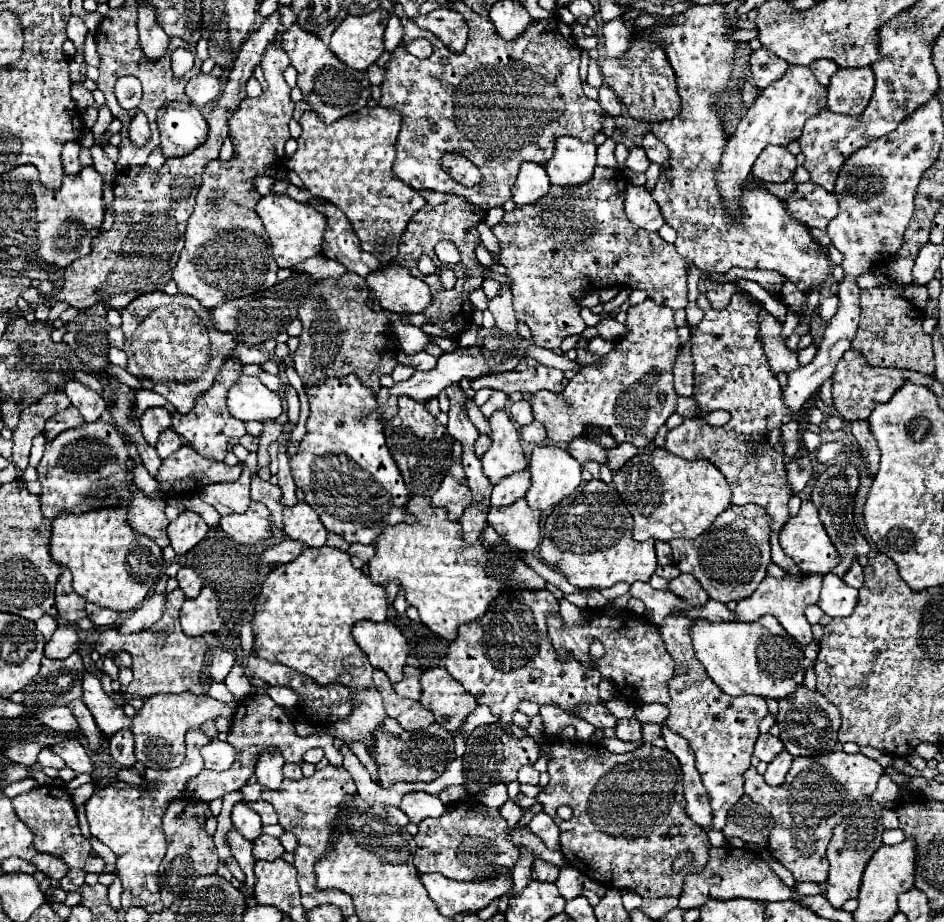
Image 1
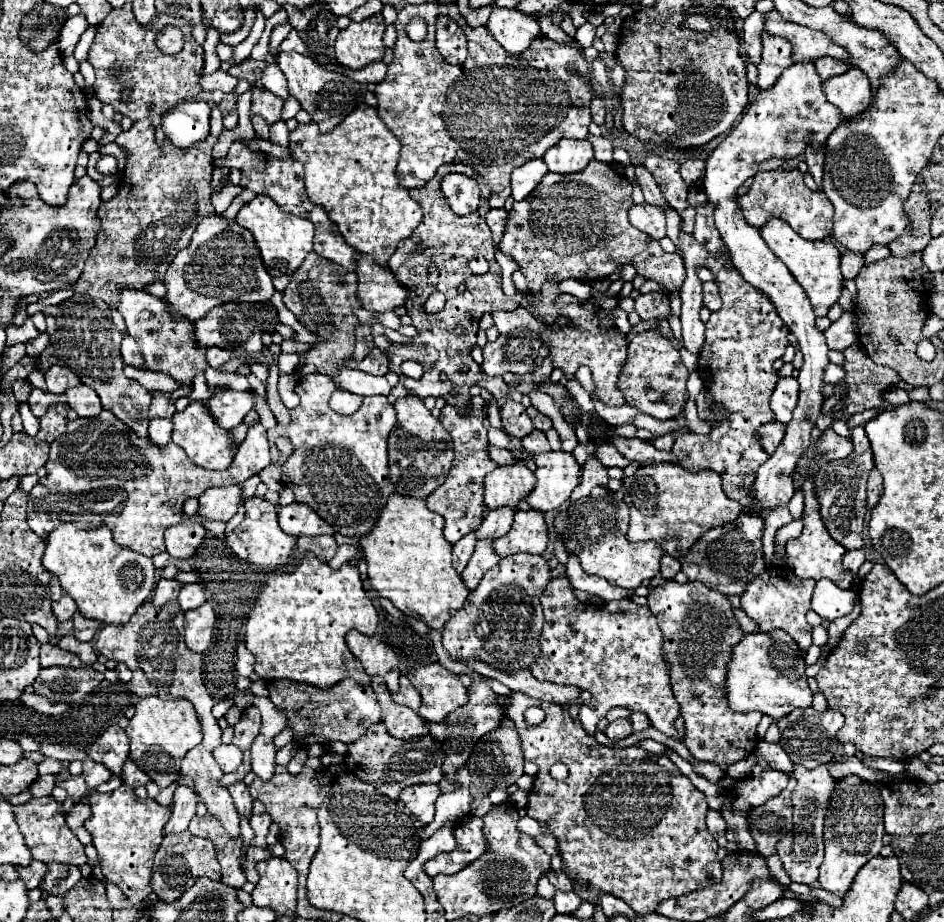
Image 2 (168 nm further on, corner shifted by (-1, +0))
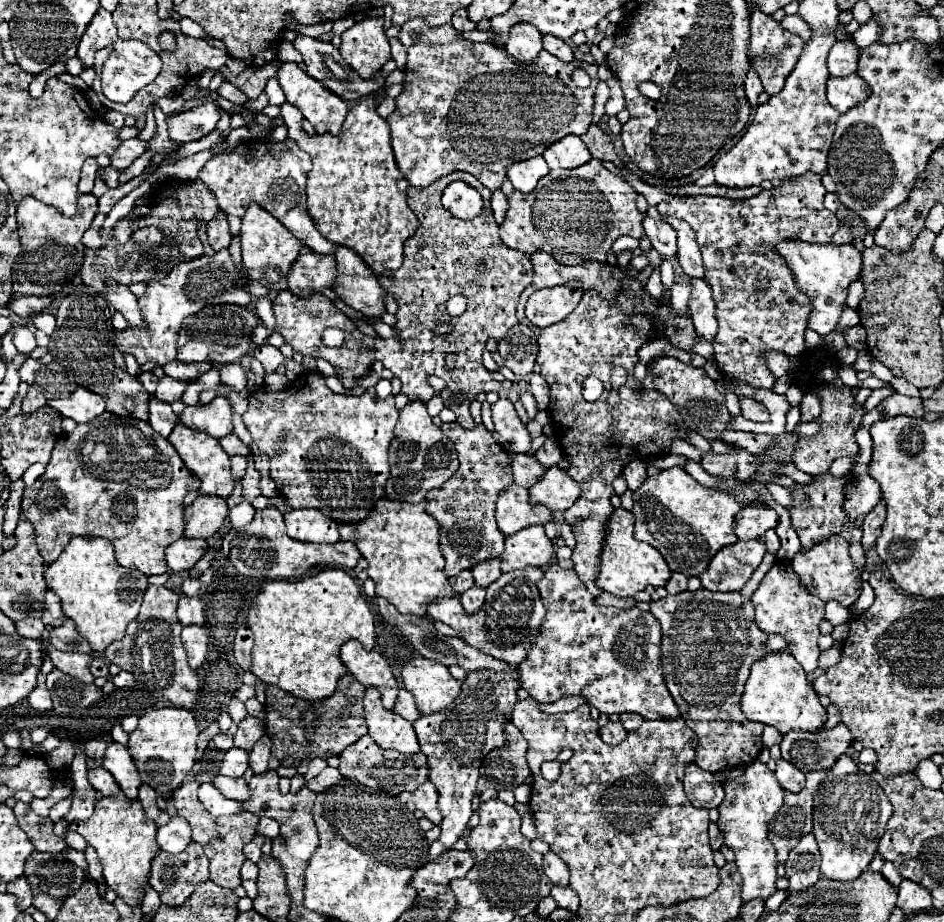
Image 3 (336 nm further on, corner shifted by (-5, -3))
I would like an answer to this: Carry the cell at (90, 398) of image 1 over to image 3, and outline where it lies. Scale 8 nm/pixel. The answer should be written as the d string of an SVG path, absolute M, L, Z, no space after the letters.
M78 385L76 391L70 397L64 399L52 399L47 401L52 409L56 409L62 417L70 417L76 423L88 423L94 417L105 411L105 401L100 395L92 393L90 389Z

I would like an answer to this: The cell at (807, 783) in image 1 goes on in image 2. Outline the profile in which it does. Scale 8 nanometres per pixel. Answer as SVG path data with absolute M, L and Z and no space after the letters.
M830 762L818 766L818 768L804 768L796 766L792 776L796 778L796 788L792 794L792 810L794 810L794 830L788 832L780 842L778 842L778 856L784 864L786 874L794 882L802 884L814 884L818 880L818 868L824 858L824 840L822 840L822 830L824 830L824 818L826 818L826 808L830 808L830 794L834 794L834 786L838 786L840 778L834 778L830 774Z

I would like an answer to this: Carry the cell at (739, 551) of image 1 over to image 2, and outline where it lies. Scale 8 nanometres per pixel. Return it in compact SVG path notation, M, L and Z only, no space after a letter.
M740 514L734 522L728 522L726 526L716 526L714 530L708 530L688 552L686 556L680 558L682 564L682 572L688 576L688 580L698 580L706 586L710 586L712 590L718 590L724 596L732 596L732 594L744 594L748 582L752 582L758 574L762 574L766 570L764 564L764 554L762 554L762 534L764 534L764 518L758 516L754 518L754 514Z

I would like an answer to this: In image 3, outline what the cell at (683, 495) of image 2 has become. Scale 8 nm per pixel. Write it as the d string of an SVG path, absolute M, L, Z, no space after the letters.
M670 467L656 477L648 477L642 483L642 487L634 491L634 509L632 509L632 513L636 517L634 539L656 547L672 571L684 573L688 577L700 577L708 569L708 563L714 559L714 553L718 553L718 549L738 541L738 537L734 535L734 529L732 529L738 509L740 509L740 505L736 503L736 499L730 493L702 487L682 467Z

